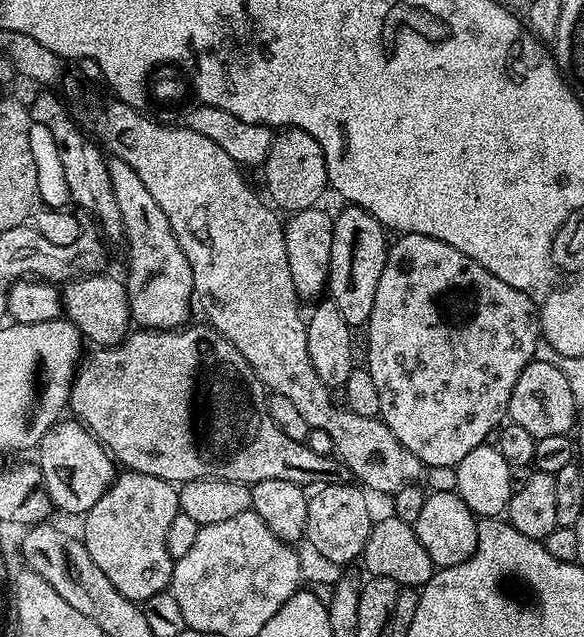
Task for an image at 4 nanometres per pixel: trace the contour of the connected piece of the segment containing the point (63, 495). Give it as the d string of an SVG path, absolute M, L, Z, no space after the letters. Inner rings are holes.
M63 418L56 422L55 425L41 438L41 442L37 446L39 452L39 464L37 470L43 475L43 489L49 494L52 509L68 512L76 518L82 517L93 506L93 502L97 502L97 498L101 498L101 494L105 494L105 490L109 490L109 486L115 480L117 475L117 464L110 452L103 447L98 438L84 428L78 420L74 418Z

